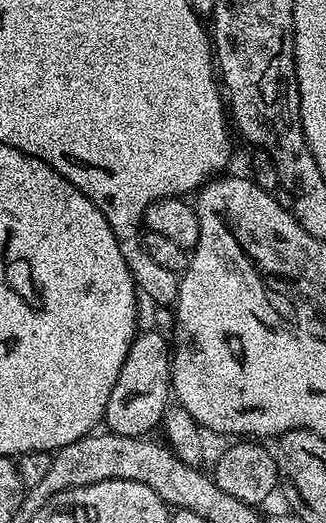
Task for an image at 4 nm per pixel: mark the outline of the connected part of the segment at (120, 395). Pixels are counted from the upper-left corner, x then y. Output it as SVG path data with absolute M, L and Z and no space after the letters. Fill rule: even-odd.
M153 328L136 333L126 353L125 364L117 376L117 384L113 384L113 392L109 392L103 413L106 429L110 433L141 438L150 435L151 429L154 426L156 429L162 423L163 415L167 413L173 398L170 355L168 337Z

